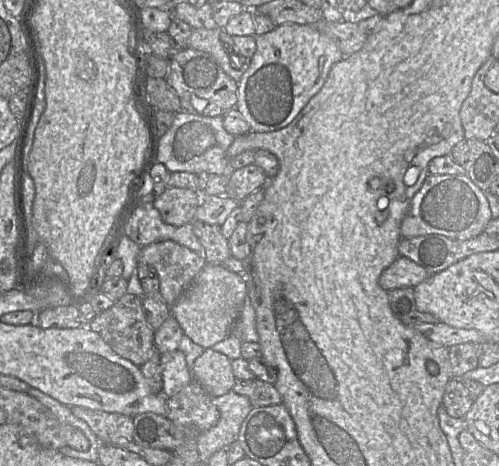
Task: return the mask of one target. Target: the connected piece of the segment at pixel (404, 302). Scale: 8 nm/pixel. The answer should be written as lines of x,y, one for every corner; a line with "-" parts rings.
413,287
391,289
388,291
388,299
395,316
406,325
439,322
431,313
417,309

